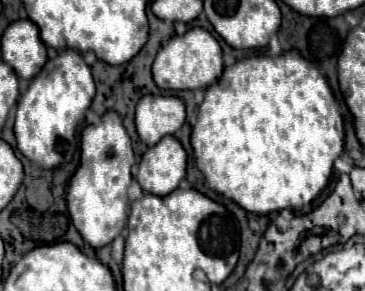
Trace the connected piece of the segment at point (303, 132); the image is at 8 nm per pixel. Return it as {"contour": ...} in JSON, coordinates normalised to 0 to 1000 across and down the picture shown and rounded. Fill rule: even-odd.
{"contour":[[[811,168],[784,175],[773,189],[740,196],[740,189],[696,189],[696,196],[674,196],[663,210],[647,210],[641,223],[619,230],[608,265],[575,292],[564,306],[564,333],[542,375],[542,416],[526,443],[526,505],[532,505],[532,540],[537,540],[537,567],[553,588],[564,629],[592,649],[603,670],[647,691],[663,718],[685,725],[685,732],[707,732],[707,739],[734,739],[745,725],[773,725],[789,711],[830,711],[849,701],[866,670],[899,636],[904,601],[910,601],[910,567],[921,553],[921,540],[937,526],[942,512],[942,409],[932,395],[926,354],[910,326],[910,306],[893,278],[893,265],[871,244],[866,223],[855,223],[849,210],[838,210]]]}

